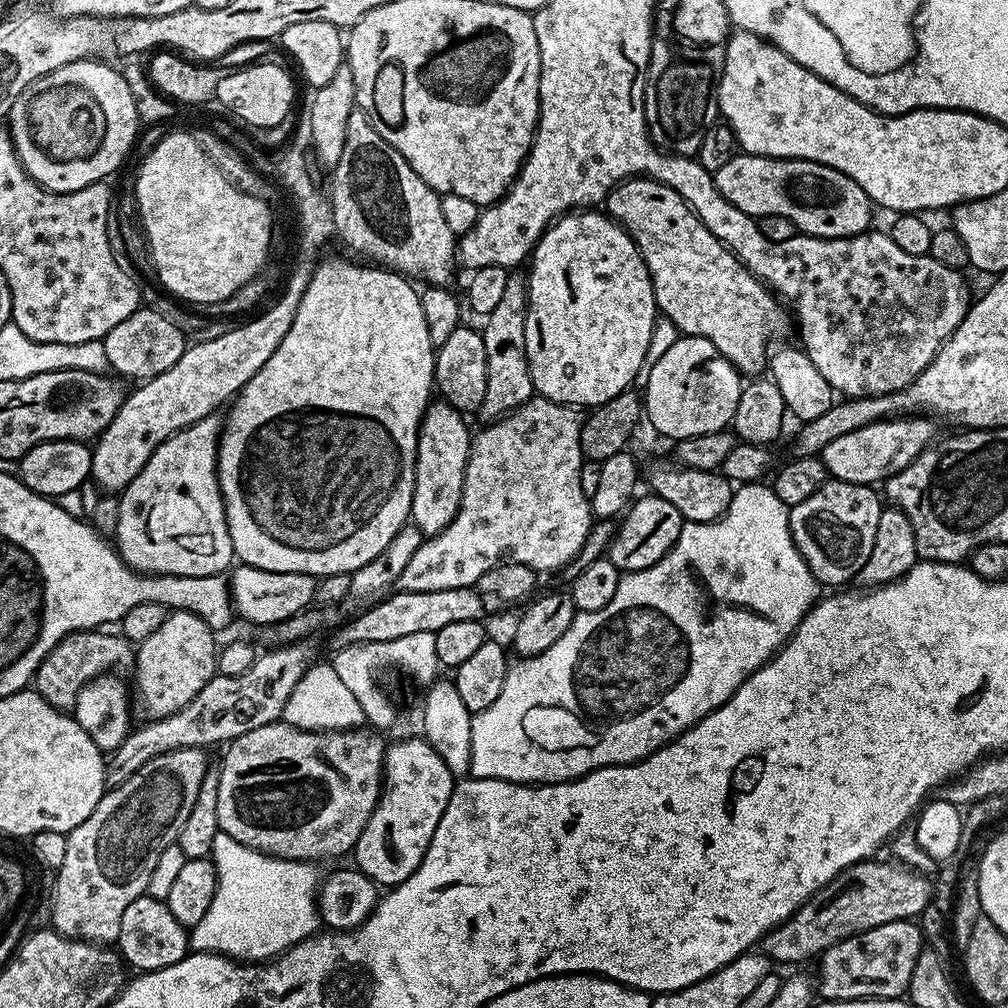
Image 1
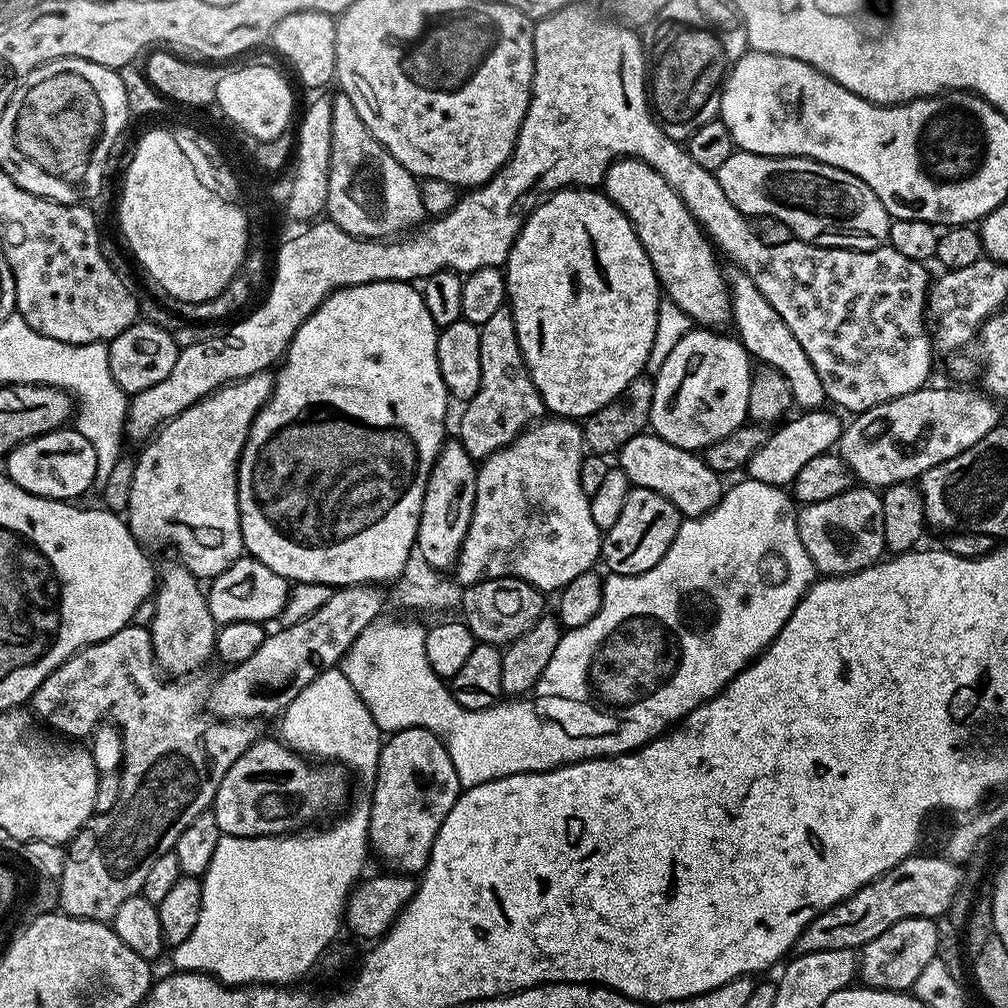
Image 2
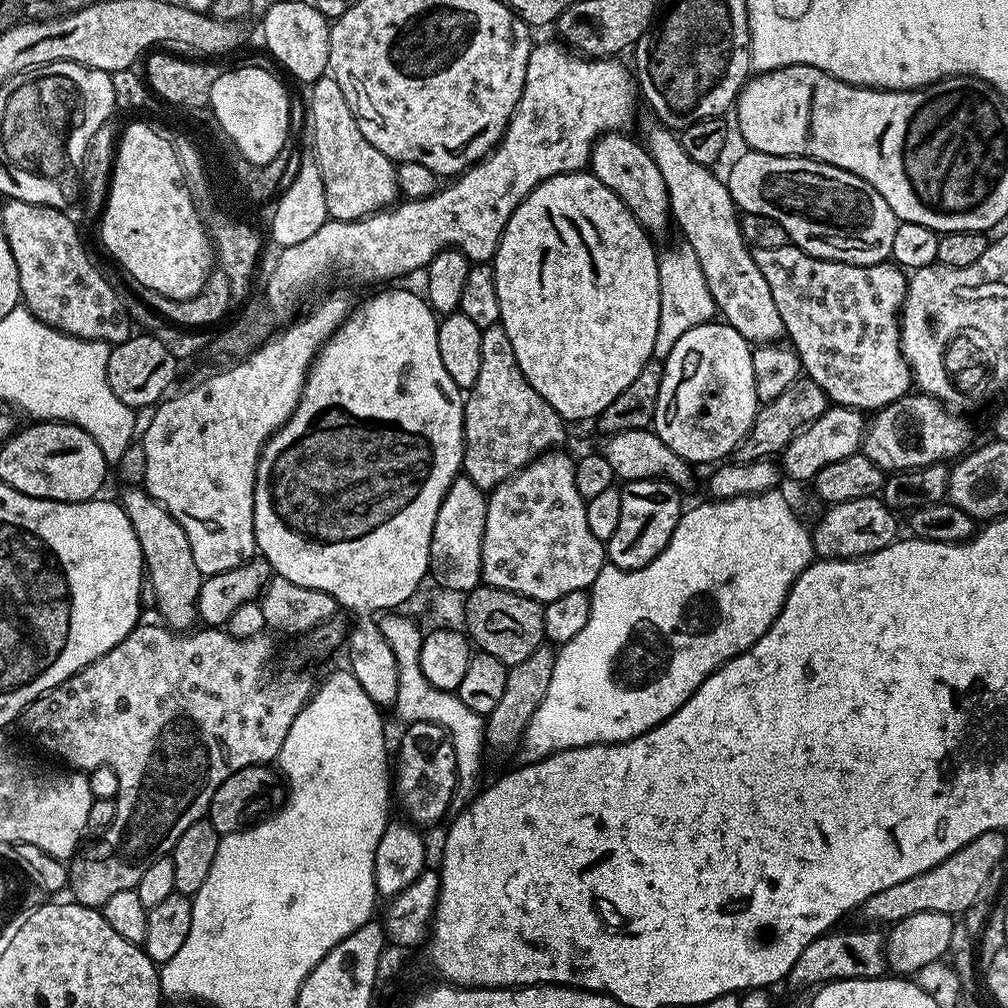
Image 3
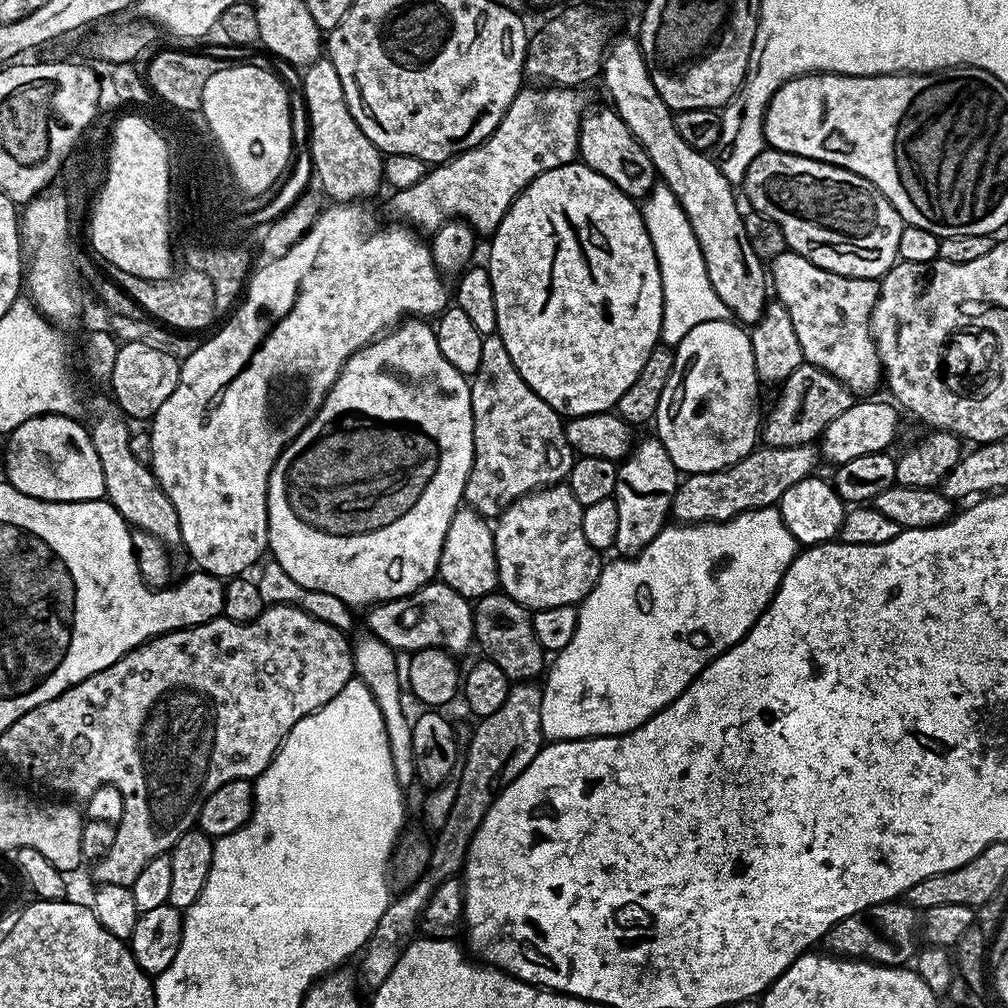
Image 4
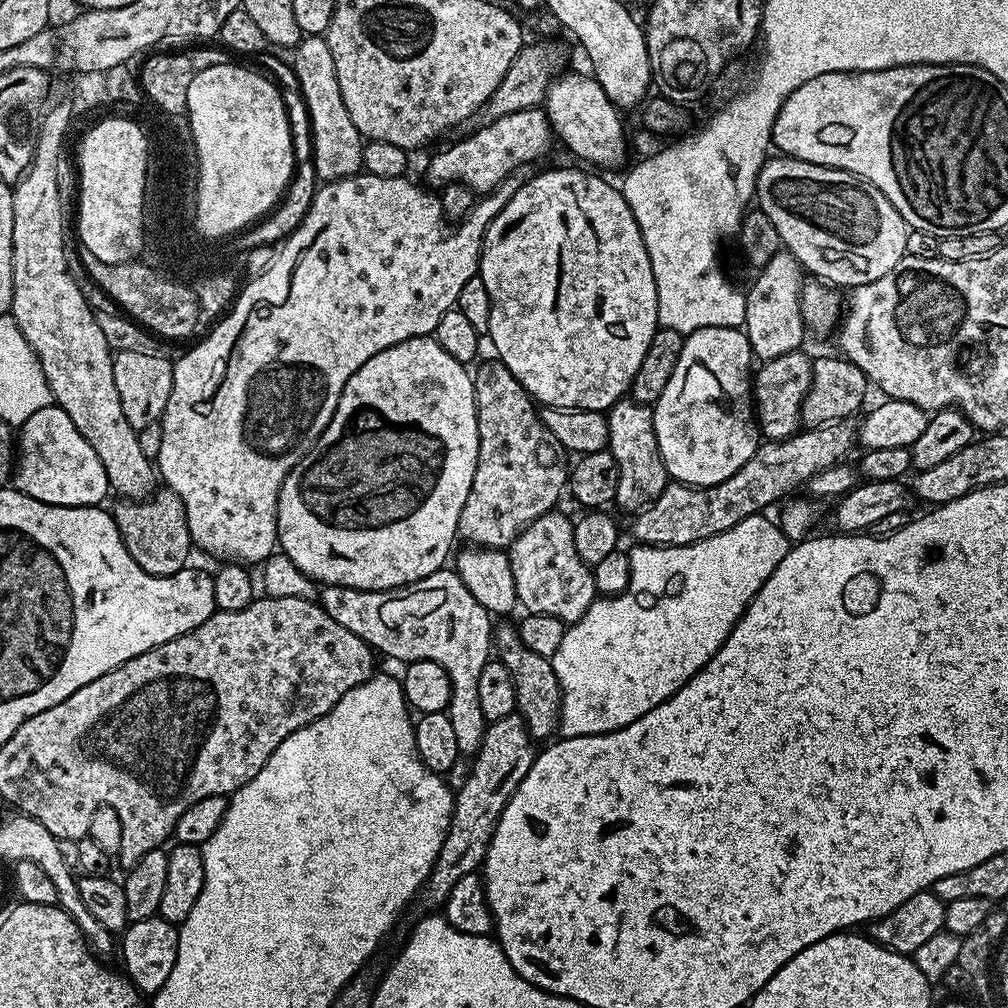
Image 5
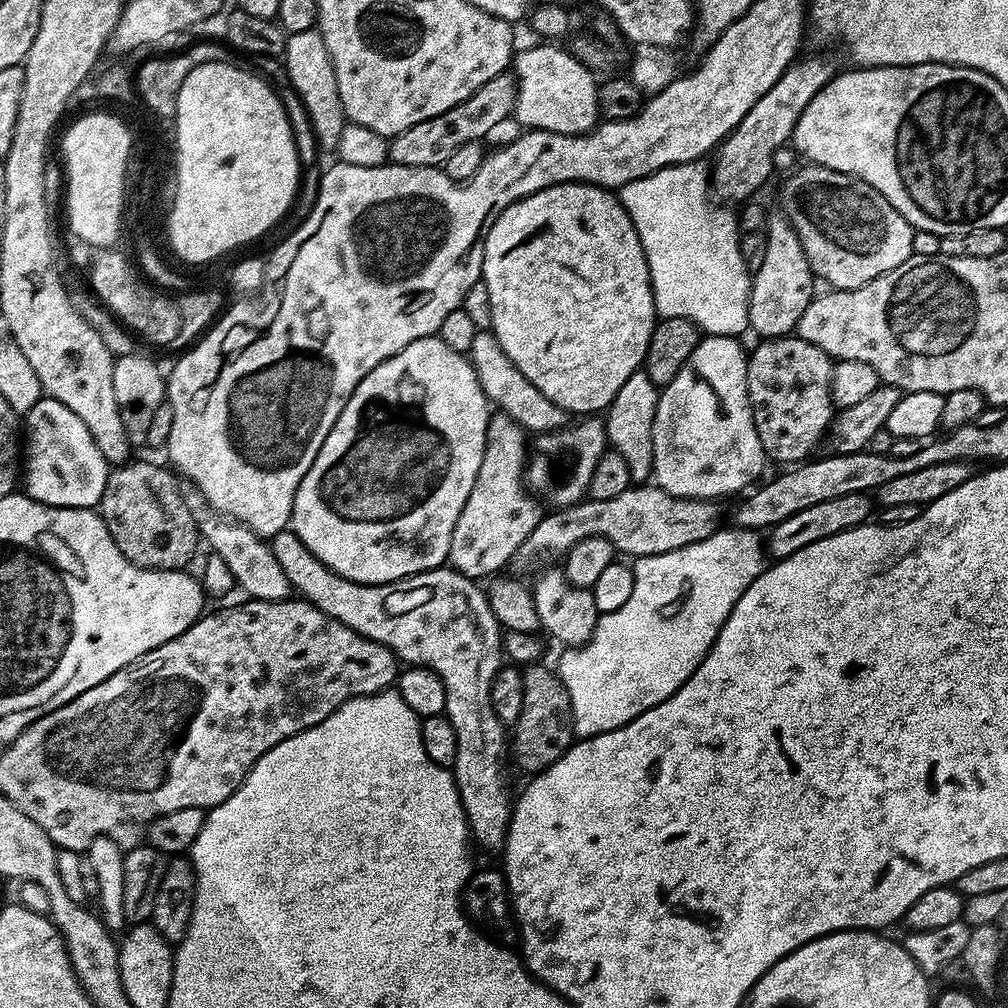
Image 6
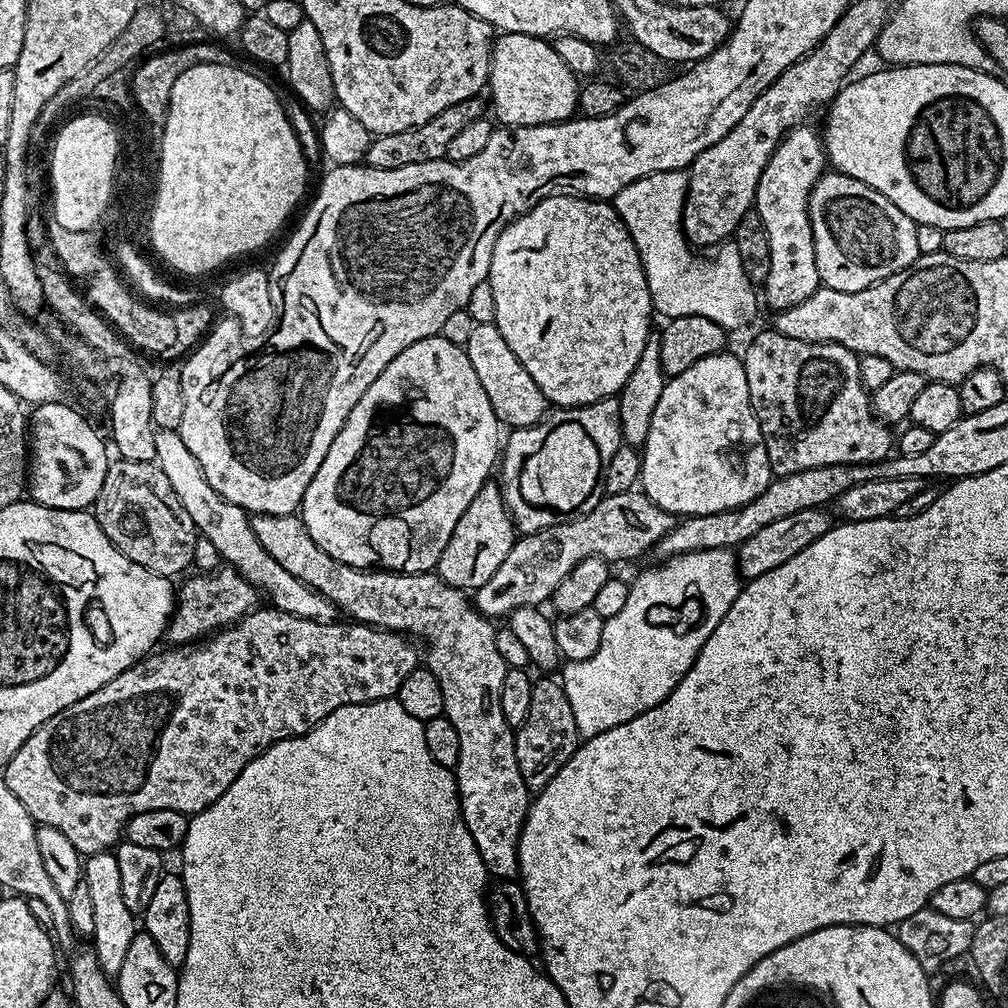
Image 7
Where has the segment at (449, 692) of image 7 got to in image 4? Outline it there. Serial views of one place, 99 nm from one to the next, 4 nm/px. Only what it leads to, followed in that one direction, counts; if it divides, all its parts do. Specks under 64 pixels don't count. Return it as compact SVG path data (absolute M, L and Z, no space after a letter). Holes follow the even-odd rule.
M429 582L414 594L369 607L366 615L368 628L372 631L369 633L397 653L411 654L423 648L442 648L446 652L461 654L474 640L472 610L470 601L450 590L450 586Z

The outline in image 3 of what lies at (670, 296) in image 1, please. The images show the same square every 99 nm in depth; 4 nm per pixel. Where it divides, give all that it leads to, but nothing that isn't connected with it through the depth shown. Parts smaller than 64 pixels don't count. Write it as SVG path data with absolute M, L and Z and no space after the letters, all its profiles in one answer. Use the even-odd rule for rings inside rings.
M623 131L605 132L597 140L596 145L592 147L592 158L590 161L590 171L592 175L602 182L612 193L617 196L622 203L630 210L630 214L635 220L644 227L644 231L649 234L655 234L663 230L667 224L670 224L670 209L668 207L668 187L662 178L662 170L654 162L654 158L648 152L647 147L639 139L631 140L630 137L624 136Z

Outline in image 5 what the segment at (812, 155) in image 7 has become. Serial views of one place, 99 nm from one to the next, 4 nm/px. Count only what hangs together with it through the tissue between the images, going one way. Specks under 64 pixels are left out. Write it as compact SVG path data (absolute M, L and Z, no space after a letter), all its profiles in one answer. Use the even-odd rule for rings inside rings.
M786 250L774 254L764 268L755 273L756 281L746 288L746 318L742 331L748 336L753 357L757 361L782 358L782 354L801 351L806 329L800 309L802 269Z

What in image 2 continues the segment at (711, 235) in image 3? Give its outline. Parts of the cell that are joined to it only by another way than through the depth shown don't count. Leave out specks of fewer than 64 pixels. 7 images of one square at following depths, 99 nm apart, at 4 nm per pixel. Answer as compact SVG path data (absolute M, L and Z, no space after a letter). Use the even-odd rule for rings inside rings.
M736 274L730 280L730 320L733 325L736 323L735 335L744 345L749 357L778 370L782 378L790 382L792 402L797 409L816 410L823 405L820 403L825 403L822 381L818 379L818 370L814 370L810 358L806 358L806 350L798 346L798 338L790 334L790 326L786 326L786 322L778 318L778 310L774 310L774 306L770 306L770 302L762 298L762 290L758 290L752 279L743 274Z

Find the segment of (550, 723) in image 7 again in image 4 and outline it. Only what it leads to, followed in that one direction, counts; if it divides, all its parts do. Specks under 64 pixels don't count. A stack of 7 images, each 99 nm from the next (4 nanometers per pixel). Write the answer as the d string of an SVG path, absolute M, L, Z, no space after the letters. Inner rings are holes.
M497 590L488 596L481 596L475 601L472 617L474 618L474 640L487 659L492 660L506 674L509 681L528 682L536 675L543 673L546 668L546 653L534 638L532 612L522 607L514 598L505 596Z

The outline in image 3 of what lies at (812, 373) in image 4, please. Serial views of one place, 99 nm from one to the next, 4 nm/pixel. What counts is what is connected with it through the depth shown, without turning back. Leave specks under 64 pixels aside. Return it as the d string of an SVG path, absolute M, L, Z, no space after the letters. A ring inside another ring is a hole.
M807 374L801 375L786 390L786 394L778 394L774 402L760 404L756 410L756 417L752 423L752 431L747 432L744 441L736 447L734 460L737 464L758 462L769 458L776 458L783 453L786 445L798 435L806 426L810 426L818 418L822 418L824 411L830 407L828 395Z

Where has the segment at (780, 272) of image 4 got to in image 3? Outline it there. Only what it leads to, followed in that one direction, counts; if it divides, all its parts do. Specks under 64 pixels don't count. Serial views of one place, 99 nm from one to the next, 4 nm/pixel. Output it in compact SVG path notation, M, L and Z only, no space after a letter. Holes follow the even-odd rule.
M791 242L778 250L752 248L752 257L770 285L770 294L774 294L774 306L782 314L784 331L787 339L792 339L789 341L800 357L801 369L822 386L835 407L872 414L909 395L914 381L900 345L900 310L908 289L905 269L891 262L866 265L814 258Z

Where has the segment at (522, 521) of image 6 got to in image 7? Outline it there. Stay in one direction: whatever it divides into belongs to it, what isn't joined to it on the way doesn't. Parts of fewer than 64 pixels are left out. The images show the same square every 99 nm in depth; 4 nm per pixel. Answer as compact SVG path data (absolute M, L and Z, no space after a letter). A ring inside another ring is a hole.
M486 483L478 490L478 494L474 494L474 502L462 510L462 518L458 518L458 526L454 526L454 534L450 534L450 542L446 542L442 558L438 558L435 575L455 588L480 588L490 582L490 578L494 578L494 570L506 562L506 554L510 554L517 539L518 529L508 511L508 505L504 503L501 485Z

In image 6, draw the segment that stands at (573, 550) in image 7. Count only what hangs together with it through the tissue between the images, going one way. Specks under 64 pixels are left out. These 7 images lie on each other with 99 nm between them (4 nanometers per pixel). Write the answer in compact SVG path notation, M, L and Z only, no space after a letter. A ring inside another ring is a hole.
M652 482L627 488L618 498L585 498L569 508L556 508L549 516L548 513L541 515L530 538L526 538L526 542L522 542L522 546L516 551L514 564L515 567L528 568L551 556L563 557L576 542L582 542L582 538L591 536L604 537L617 553L625 552L629 558L666 554L670 550L702 542L702 538L710 538L710 534L719 532L722 521L718 505L716 500L675 496Z

